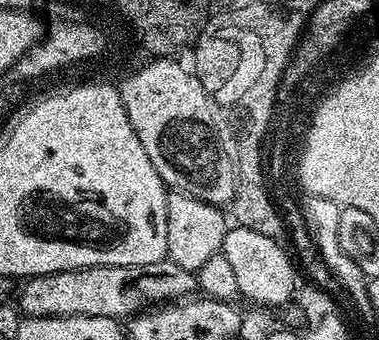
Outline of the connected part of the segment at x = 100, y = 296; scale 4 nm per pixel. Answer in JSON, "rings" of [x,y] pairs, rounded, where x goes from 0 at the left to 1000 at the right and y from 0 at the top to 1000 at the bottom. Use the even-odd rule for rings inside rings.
{"rings":[[[441,759],[385,782],[248,782],[145,800],[129,812],[87,812],[50,838],[47,906],[63,929],[266,929],[293,941],[346,935],[364,918],[472,888],[522,847],[515,800],[480,794]]]}

